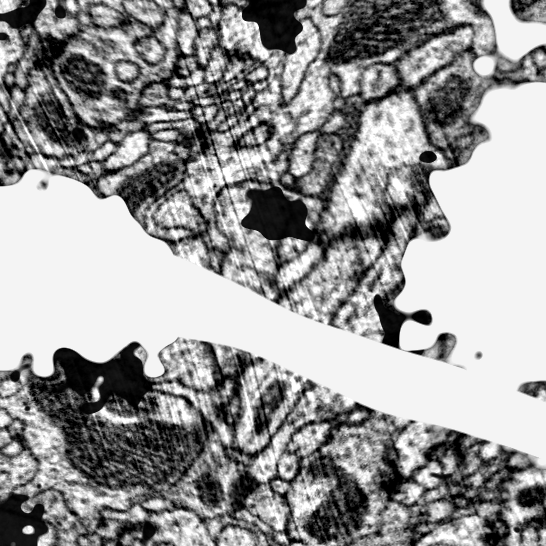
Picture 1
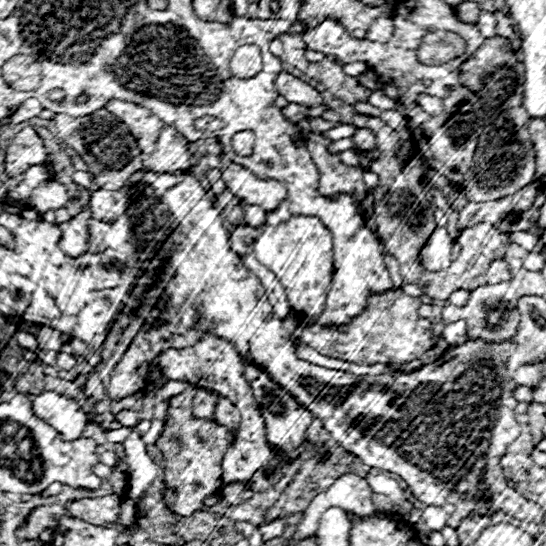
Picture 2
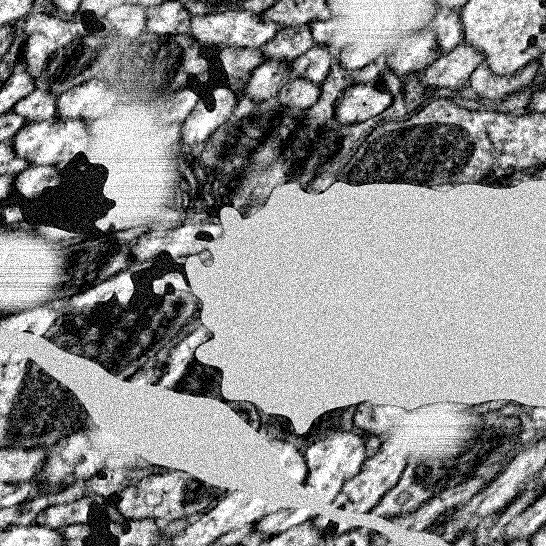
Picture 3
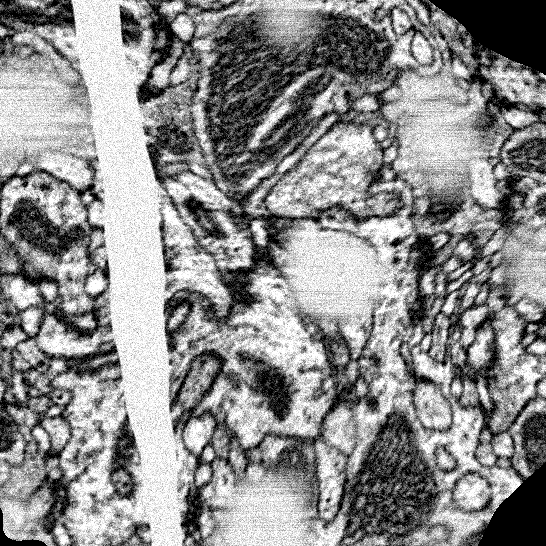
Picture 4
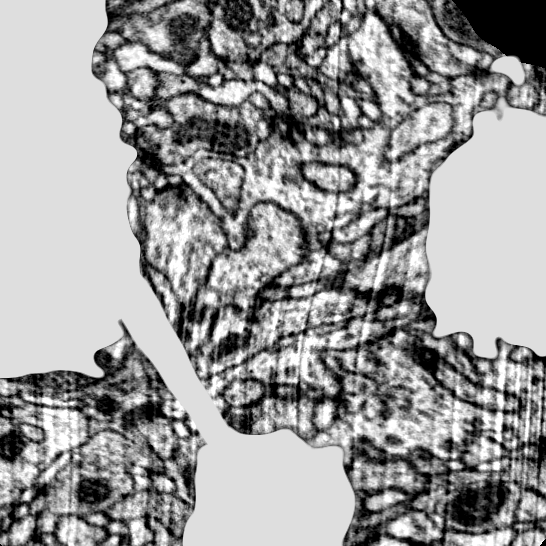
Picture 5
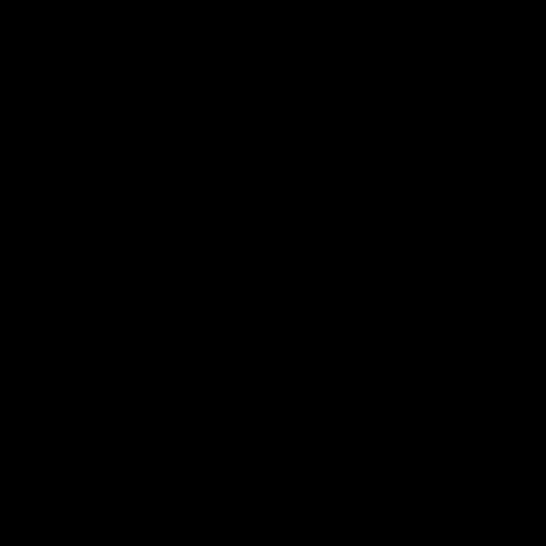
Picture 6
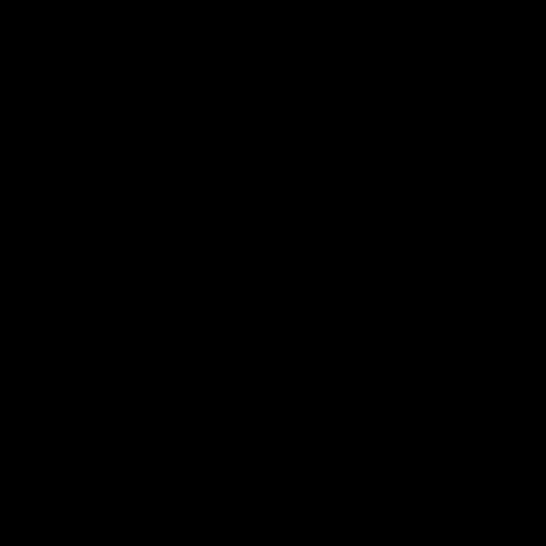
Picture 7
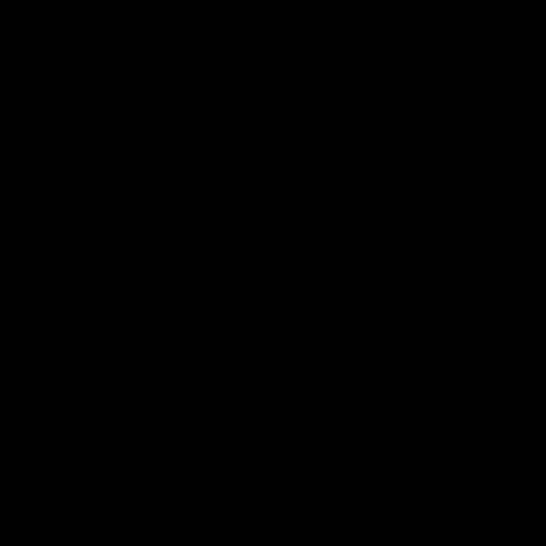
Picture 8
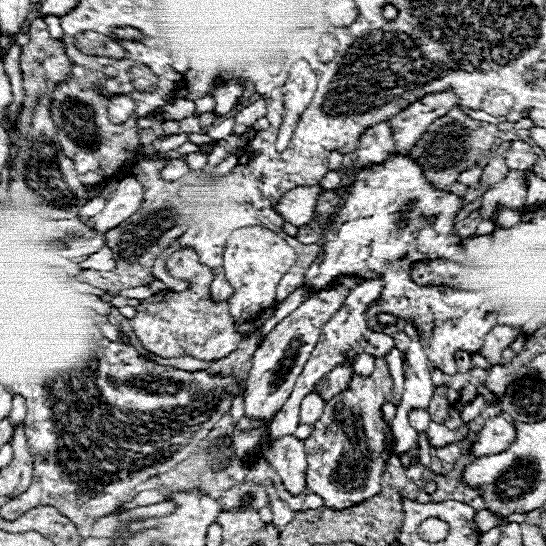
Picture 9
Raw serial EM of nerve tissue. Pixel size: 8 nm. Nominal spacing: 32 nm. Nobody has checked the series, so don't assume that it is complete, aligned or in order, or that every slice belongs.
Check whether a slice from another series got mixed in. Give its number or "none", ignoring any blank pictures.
3

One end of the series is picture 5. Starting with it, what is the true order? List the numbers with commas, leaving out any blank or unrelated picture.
5, 1, 9, 4, 2

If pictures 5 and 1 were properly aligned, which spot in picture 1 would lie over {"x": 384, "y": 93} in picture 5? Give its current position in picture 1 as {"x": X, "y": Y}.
{"x": 262, "y": 54}

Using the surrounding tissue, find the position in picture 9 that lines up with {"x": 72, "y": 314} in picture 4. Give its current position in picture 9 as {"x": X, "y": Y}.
{"x": 393, "y": 376}

